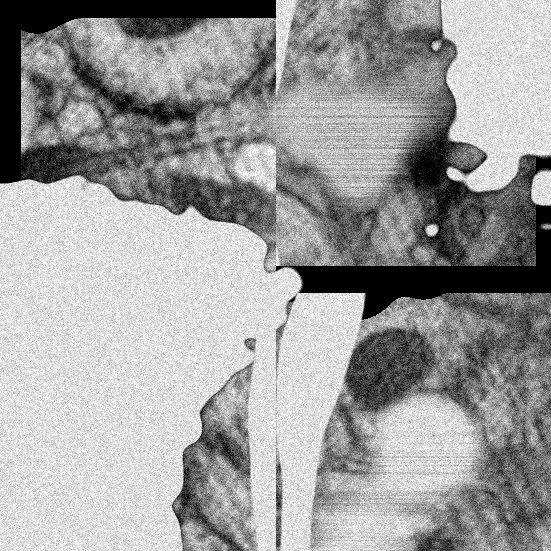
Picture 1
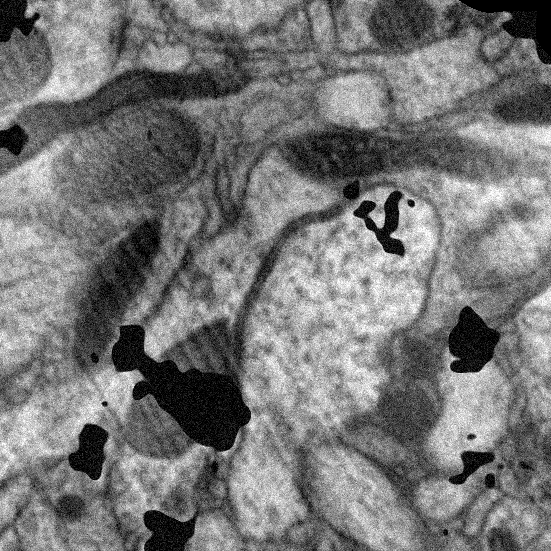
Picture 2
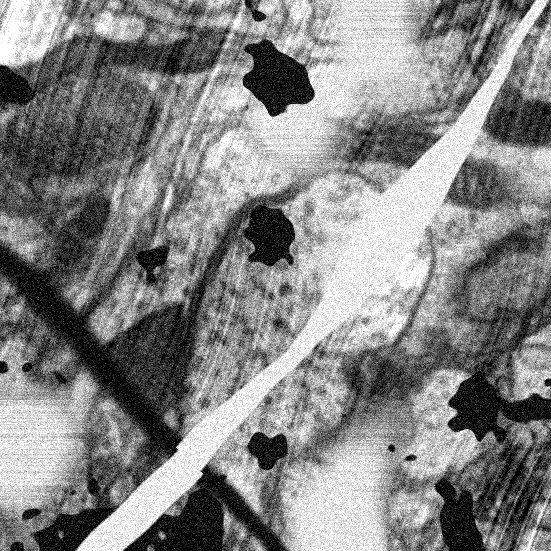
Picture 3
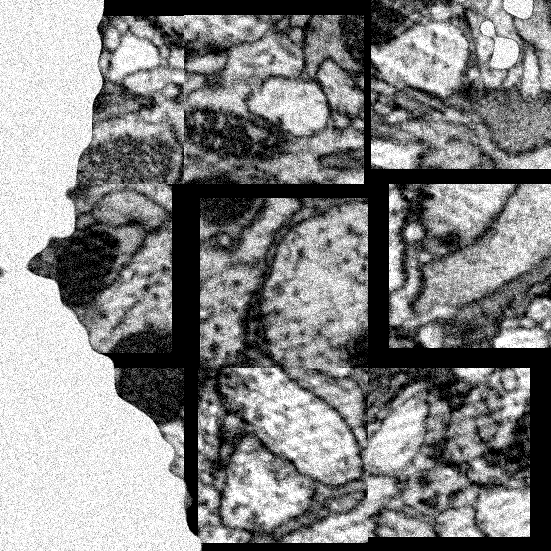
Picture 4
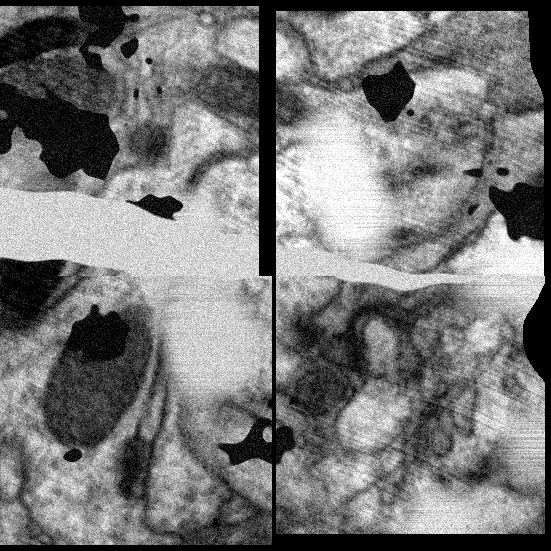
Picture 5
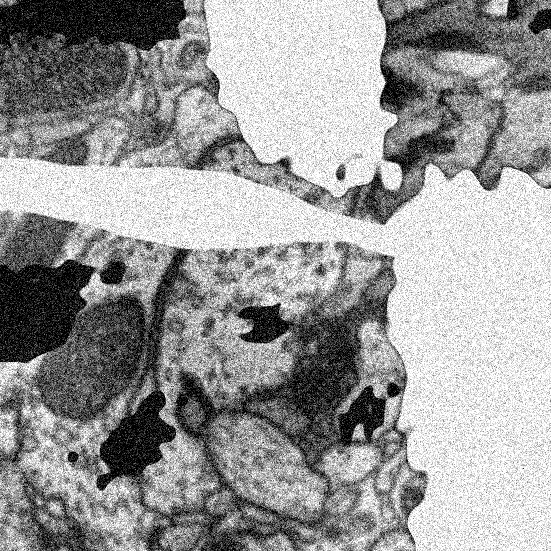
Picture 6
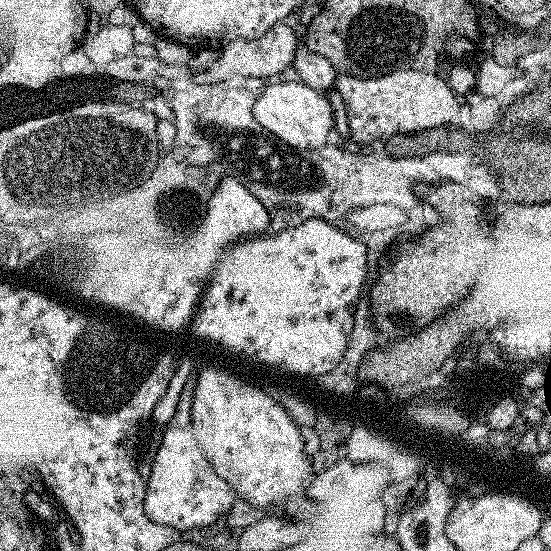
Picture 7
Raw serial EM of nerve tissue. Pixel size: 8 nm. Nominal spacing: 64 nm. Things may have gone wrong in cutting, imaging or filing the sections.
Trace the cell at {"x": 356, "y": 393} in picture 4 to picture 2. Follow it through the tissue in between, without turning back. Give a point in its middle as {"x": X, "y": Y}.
{"x": 381, "y": 446}

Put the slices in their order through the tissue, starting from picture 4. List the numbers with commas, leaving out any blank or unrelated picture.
4, 1, 7, 5, 6, 2, 3

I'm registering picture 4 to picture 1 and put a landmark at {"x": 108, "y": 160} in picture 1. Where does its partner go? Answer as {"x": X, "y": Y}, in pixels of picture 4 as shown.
{"x": 161, "y": 96}

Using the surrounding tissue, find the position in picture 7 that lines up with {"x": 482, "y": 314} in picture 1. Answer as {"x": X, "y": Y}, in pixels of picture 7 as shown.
{"x": 501, "y": 13}

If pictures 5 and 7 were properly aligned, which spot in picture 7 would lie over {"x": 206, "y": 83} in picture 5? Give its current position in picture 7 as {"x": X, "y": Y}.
{"x": 244, "y": 152}

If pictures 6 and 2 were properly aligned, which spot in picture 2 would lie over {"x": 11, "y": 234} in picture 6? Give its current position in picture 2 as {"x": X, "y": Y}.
{"x": 92, "y": 274}

